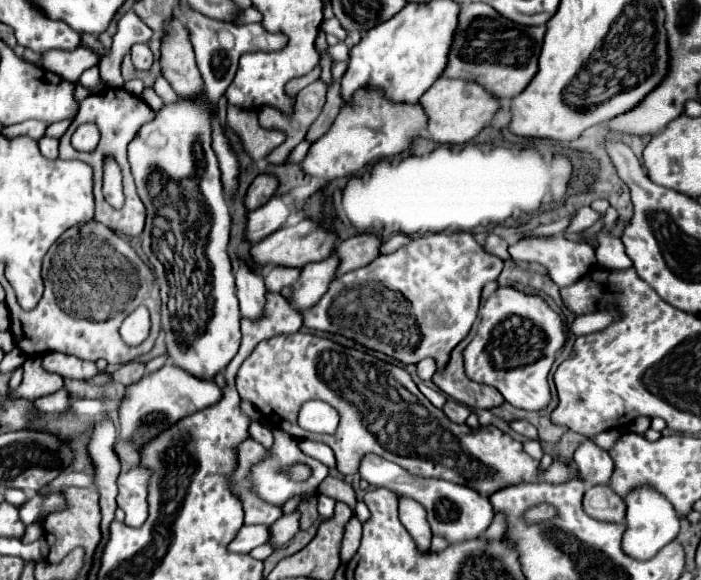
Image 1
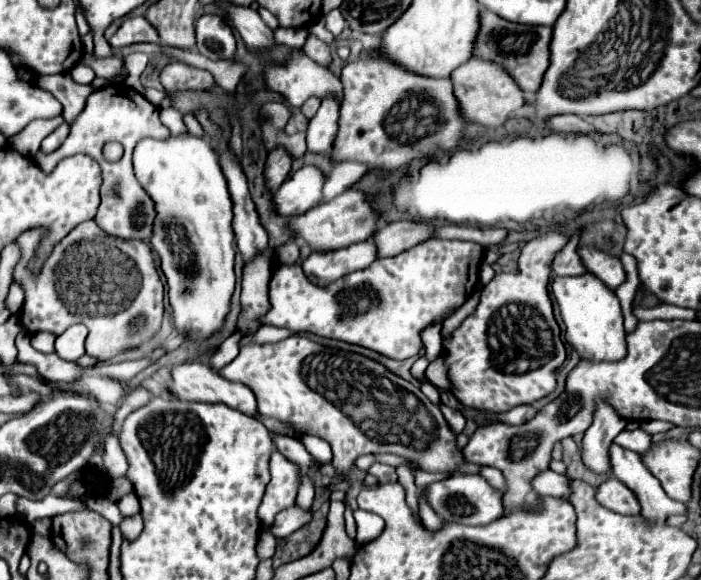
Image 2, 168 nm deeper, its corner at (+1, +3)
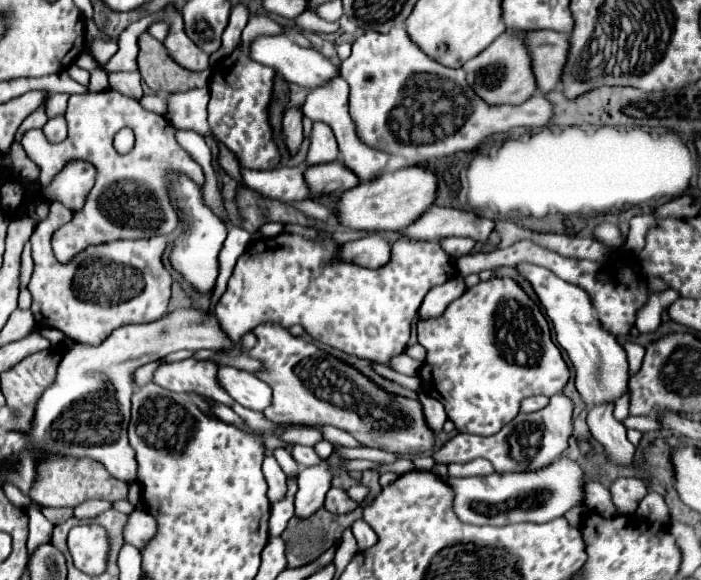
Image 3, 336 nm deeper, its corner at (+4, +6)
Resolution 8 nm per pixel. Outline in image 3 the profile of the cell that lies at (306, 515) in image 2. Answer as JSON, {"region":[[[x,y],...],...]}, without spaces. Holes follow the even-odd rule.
{"region":[[[321,462],[319,466],[301,468],[297,476],[297,494],[295,494],[295,516],[311,516],[323,506],[325,494],[331,488],[331,468],[327,462]]]}

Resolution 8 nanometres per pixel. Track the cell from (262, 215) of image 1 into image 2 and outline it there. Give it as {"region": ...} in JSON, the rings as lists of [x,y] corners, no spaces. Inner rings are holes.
{"region":[[[306,165],[302,169],[298,169],[274,193],[276,213],[296,217],[298,213],[302,215],[304,211],[312,209],[322,199],[324,181],[326,181],[326,175],[314,165]]]}

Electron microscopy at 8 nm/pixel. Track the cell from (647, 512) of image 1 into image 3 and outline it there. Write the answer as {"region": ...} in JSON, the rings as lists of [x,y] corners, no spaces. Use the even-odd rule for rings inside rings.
{"region":[[[613,404],[589,408],[587,424],[593,438],[605,448],[609,462],[613,462],[615,466],[633,464],[635,446],[625,436],[627,428],[613,418]]]}

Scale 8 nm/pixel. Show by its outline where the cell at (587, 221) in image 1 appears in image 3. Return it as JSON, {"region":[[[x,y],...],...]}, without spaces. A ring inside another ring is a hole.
{"region":[[[493,276],[487,282],[479,282],[461,298],[453,300],[443,316],[419,320],[417,340],[427,350],[427,360],[419,372],[423,390],[445,406],[447,418],[455,422],[459,432],[491,436],[519,414],[523,398],[539,394],[553,396],[561,392],[569,380],[569,368],[561,350],[551,340],[547,318],[513,278]]]}

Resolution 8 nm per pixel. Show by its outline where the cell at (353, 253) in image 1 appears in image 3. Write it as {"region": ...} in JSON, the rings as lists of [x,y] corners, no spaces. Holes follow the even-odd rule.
{"region":[[[431,206],[423,216],[419,216],[409,228],[401,230],[403,238],[419,242],[419,240],[441,240],[449,238],[449,234],[487,234],[487,236],[469,236],[477,242],[487,242],[489,234],[493,232],[495,222],[487,220],[483,216],[477,216],[475,226],[475,214],[453,210],[453,208],[439,208]],[[443,234],[443,236],[437,236]]]}

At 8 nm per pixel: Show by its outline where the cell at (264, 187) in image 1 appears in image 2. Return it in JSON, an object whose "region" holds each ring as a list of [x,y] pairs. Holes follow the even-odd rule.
{"region":[[[276,147],[270,151],[268,161],[266,161],[266,185],[270,189],[276,191],[284,183],[284,179],[290,173],[292,161],[294,161],[294,157],[284,147]]]}

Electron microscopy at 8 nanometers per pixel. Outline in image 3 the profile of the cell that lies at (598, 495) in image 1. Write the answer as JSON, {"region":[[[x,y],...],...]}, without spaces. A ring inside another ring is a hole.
{"region":[[[617,478],[609,486],[609,492],[619,514],[633,514],[647,494],[647,486],[639,478]]]}

